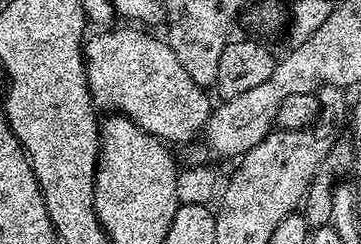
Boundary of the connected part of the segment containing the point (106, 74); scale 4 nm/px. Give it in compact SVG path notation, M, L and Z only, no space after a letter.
M123 25L120 31L103 29L100 35L86 40L83 49L83 58L87 64L87 87L91 90L91 99L96 108L107 113L118 113L127 116L141 129L150 135L157 135L168 144L191 143L195 138L204 134L207 122L213 110L213 102L195 84L193 76L187 72L188 64L173 53L173 49L162 38L154 39L146 35L146 30L134 31L131 25Z

